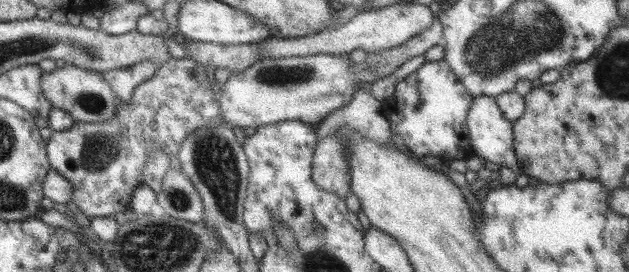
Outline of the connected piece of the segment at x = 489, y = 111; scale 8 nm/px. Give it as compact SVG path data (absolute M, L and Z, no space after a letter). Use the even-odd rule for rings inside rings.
M478 95L473 100L474 102L472 102L467 116L467 128L473 151L487 162L506 166L519 174L520 161L516 158L514 147L514 124L502 115L496 97Z

